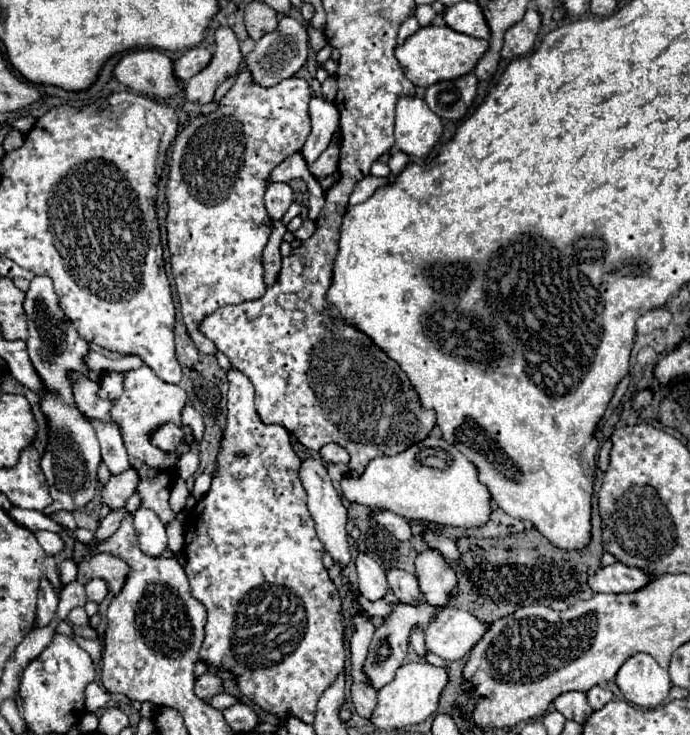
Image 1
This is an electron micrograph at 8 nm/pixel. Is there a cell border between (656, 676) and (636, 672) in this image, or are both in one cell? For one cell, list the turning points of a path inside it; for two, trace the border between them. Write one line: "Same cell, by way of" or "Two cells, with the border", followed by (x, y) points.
Same cell, by way of (654, 678)

